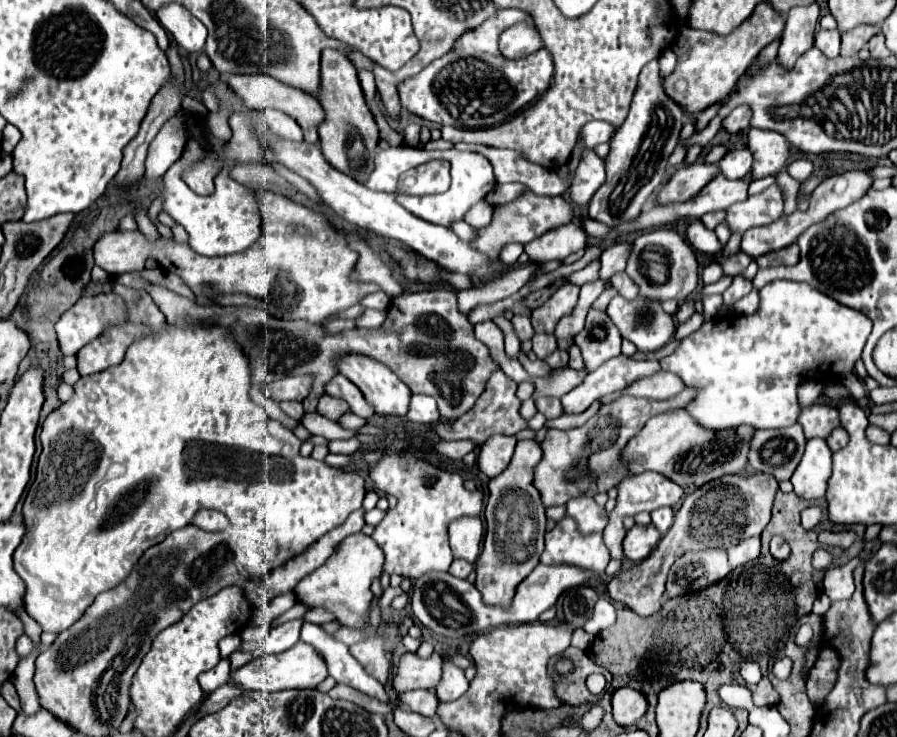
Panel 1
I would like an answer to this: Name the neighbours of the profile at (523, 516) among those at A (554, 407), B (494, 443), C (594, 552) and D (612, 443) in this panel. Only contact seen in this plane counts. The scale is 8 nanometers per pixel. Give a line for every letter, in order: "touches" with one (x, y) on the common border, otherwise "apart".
A: apart
B: touches (508, 463)
C: touches (543, 547)
D: touches (533, 476)

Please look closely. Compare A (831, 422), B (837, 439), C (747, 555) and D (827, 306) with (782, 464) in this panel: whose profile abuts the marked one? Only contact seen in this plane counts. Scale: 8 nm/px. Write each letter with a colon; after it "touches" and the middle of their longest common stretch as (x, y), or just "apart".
A: touches (802, 430)
B: apart
C: apart
D: touches (775, 429)

